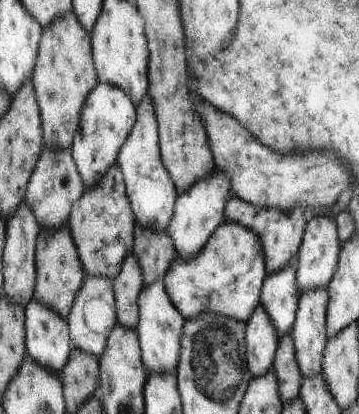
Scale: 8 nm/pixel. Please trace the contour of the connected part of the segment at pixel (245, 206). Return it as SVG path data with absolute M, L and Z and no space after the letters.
M231 194L225 211L227 221L242 224L244 227L250 228L255 234L258 234L258 237L262 241L266 259L266 270L269 274L285 270L289 264L294 263L298 252L301 250L303 230L306 230L303 207L295 207L289 211L257 208L254 204L239 198L235 194Z

